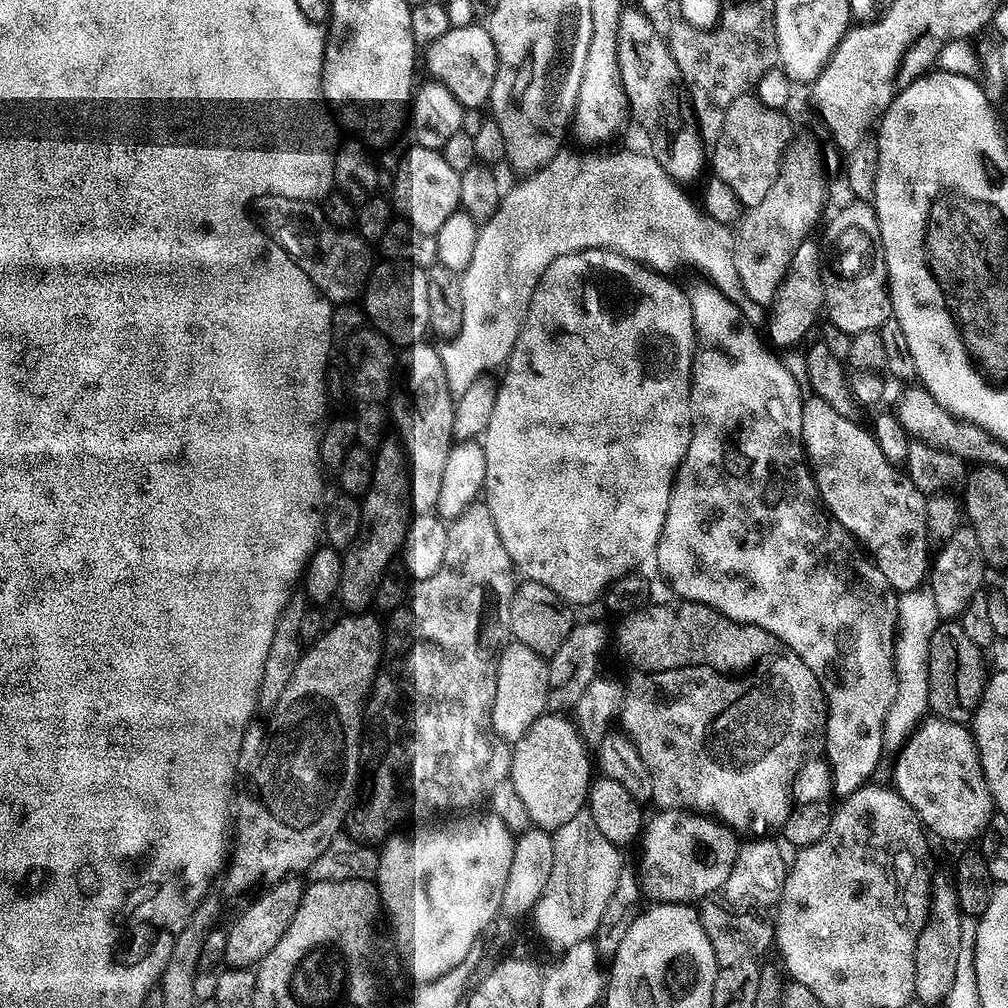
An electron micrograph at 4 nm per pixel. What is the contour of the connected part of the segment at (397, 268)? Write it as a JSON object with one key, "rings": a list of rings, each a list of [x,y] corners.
{"rings":[[[381,261],[369,276],[364,291],[362,304],[372,320],[371,325],[377,329],[388,342],[395,347],[411,347],[419,343],[429,331],[429,302],[427,301],[426,282],[428,275],[423,269],[397,261]]]}

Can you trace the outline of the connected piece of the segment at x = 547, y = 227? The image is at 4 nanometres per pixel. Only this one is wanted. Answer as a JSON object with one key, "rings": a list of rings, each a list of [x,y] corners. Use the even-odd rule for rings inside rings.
{"rings":[[[562,150],[554,158],[550,158],[550,162],[546,166],[542,166],[537,172],[529,172],[520,180],[512,189],[505,191],[500,197],[500,205],[498,210],[489,218],[480,224],[480,233],[478,234],[478,242],[474,245],[474,258],[470,258],[470,266],[466,266],[466,270],[461,275],[462,282],[462,326],[456,331],[455,336],[447,337],[442,344],[439,345],[440,361],[442,362],[442,370],[446,378],[446,386],[453,397],[460,397],[474,382],[478,382],[481,377],[495,373],[507,360],[510,350],[514,346],[514,342],[520,333],[520,327],[524,324],[524,319],[528,313],[528,307],[532,301],[534,290],[538,286],[538,282],[542,278],[542,274],[546,274],[546,266],[550,266],[550,262],[554,262],[554,258],[558,258],[562,254],[574,254],[582,250],[590,250],[591,248],[609,248],[618,254],[622,254],[631,260],[637,260],[640,264],[645,264],[648,268],[653,268],[656,272],[672,274],[672,271],[678,268],[697,268],[706,279],[712,283],[711,287],[715,291],[721,292],[726,299],[732,304],[743,306],[742,315],[747,323],[753,326],[760,326],[765,323],[766,312],[761,305],[749,302],[749,298],[742,290],[742,284],[738,282],[738,269],[734,266],[734,246],[736,245],[736,237],[733,229],[722,222],[714,222],[714,218],[705,216],[699,207],[692,205],[691,200],[679,189],[681,188],[671,176],[662,170],[662,166],[657,162],[655,156],[644,152],[568,152]]]}

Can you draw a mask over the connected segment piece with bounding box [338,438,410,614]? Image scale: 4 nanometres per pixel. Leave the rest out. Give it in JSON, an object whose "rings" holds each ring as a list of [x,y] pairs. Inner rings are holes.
{"rings":[[[385,439],[374,452],[373,478],[362,497],[362,526],[358,538],[343,553],[338,600],[349,613],[360,614],[376,598],[376,587],[392,560],[404,547],[410,523],[408,503],[408,461],[399,439]]]}

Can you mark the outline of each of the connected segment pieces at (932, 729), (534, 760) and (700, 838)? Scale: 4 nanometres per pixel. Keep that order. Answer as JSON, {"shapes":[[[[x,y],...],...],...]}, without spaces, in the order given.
{"shapes":[[[[929,715],[912,731],[895,756],[891,781],[894,791],[916,811],[921,825],[933,837],[972,840],[989,827],[992,812],[994,816],[992,796],[984,781],[973,733],[965,725]]],[[[545,714],[540,716],[522,738],[512,745],[512,771],[510,778],[514,782],[514,790],[522,797],[522,803],[530,814],[533,825],[545,830],[561,828],[570,818],[585,811],[588,803],[588,785],[594,779],[594,764],[590,759],[590,748],[579,728],[564,714]]],[[[660,810],[657,816],[647,821],[642,834],[644,854],[638,861],[639,879],[642,892],[649,901],[661,904],[692,904],[703,901],[723,889],[726,878],[730,878],[730,869],[734,866],[734,858],[738,858],[741,841],[737,833],[726,824],[699,812],[687,810]]]]}

